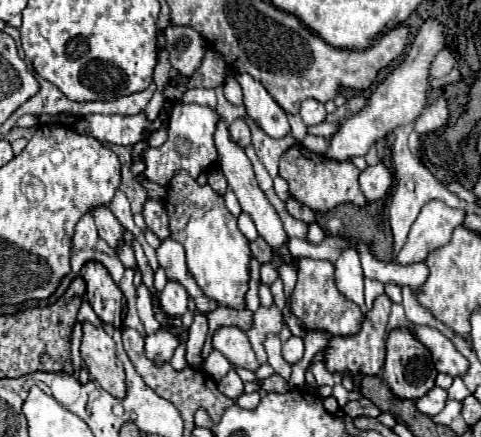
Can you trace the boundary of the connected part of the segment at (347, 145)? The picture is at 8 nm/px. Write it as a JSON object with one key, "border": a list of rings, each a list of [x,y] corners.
{"border":[[[427,19],[421,25],[421,29],[411,45],[411,51],[407,53],[405,63],[401,63],[385,81],[381,81],[377,85],[377,89],[369,97],[369,103],[363,111],[359,111],[357,115],[353,115],[351,119],[345,119],[341,123],[341,129],[331,137],[331,147],[327,151],[327,157],[335,159],[335,161],[349,161],[351,157],[365,155],[377,139],[385,137],[389,131],[393,131],[399,125],[415,121],[427,105],[425,89],[429,85],[429,77],[427,77],[429,65],[443,47],[445,47],[443,27],[435,19]]]}

